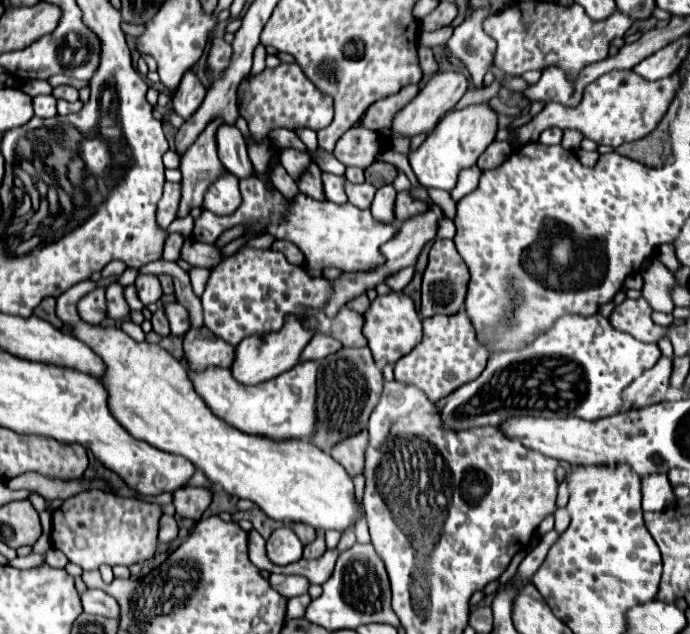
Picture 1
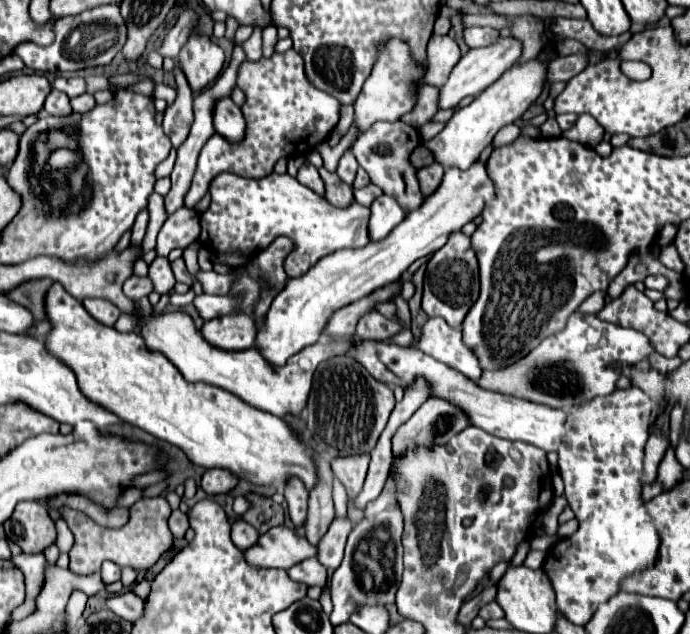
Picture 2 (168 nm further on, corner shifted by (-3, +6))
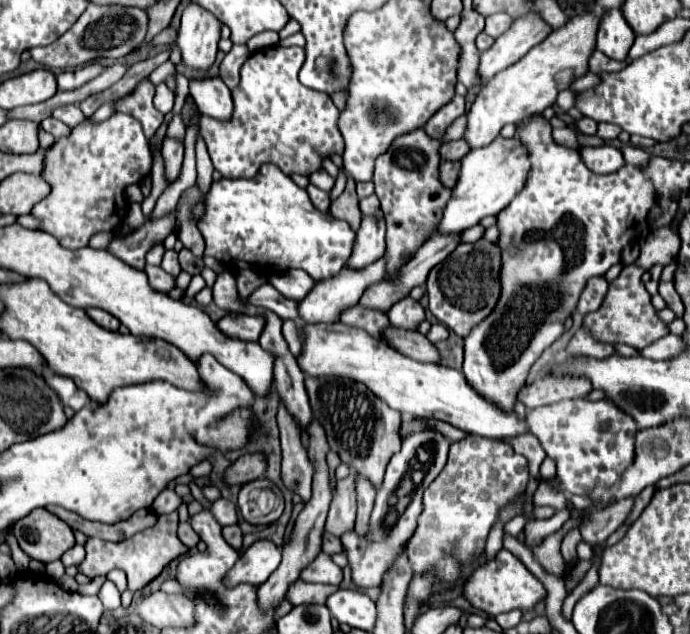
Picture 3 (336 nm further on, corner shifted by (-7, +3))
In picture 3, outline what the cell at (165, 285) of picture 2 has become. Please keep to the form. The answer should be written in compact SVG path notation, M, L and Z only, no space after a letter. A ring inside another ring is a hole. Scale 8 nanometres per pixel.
M169 249L169 251L165 251L165 255L163 255L163 263L161 263L161 267L167 271L167 273L171 273L171 275L179 275L179 271L181 271L181 267L179 267L179 261L177 261L177 251L175 249Z

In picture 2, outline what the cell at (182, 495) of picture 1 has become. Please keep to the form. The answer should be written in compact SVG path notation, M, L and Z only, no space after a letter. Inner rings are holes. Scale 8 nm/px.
M221 468L205 470L205 474L201 478L201 490L209 496L227 494L235 484L237 484L237 480L227 470L221 470Z

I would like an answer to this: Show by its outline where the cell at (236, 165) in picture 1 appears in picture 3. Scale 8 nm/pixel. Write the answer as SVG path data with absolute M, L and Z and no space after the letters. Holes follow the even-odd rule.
M221 77L191 79L189 89L191 89L191 97L195 99L195 103L203 115L211 115L215 119L231 117L231 111L233 111L231 91L221 81Z

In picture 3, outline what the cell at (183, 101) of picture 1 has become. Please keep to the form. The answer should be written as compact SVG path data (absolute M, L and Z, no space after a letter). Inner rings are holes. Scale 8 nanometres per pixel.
M189 3L183 11L183 17L181 17L181 27L179 27L179 37L177 37L177 45L181 47L181 55L183 55L183 61L193 67L193 69L209 69L215 61L215 55L217 55L217 43L221 39L221 21L211 15L211 11L203 9L201 5L197 3Z

